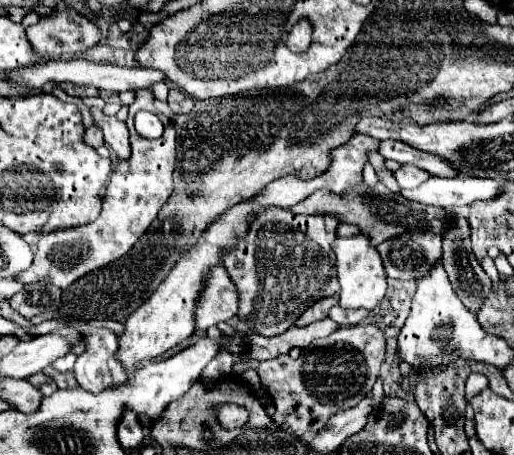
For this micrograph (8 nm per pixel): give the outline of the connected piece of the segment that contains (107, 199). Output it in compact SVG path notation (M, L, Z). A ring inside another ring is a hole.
M136 91L136 101L130 107L130 115L126 121L130 129L132 155L128 161L120 161L118 169L112 173L110 183L102 197L102 211L98 219L82 227L72 227L72 229L66 227L62 231L52 231L50 237L44 235L38 241L32 267L16 275L18 281L22 281L24 285L48 281L60 289L66 289L80 275L86 275L92 269L104 267L120 259L122 255L126 255L132 249L132 245L140 239L140 235L148 229L148 225L156 219L160 207L164 205L164 201L170 197L174 189L172 173L176 163L176 131L168 117L164 117L162 113L156 113L158 119L164 123L166 143L162 143L160 139L146 139L138 135L134 129L134 115L142 109L144 109L144 93ZM48 239L50 239L50 245L48 245Z

